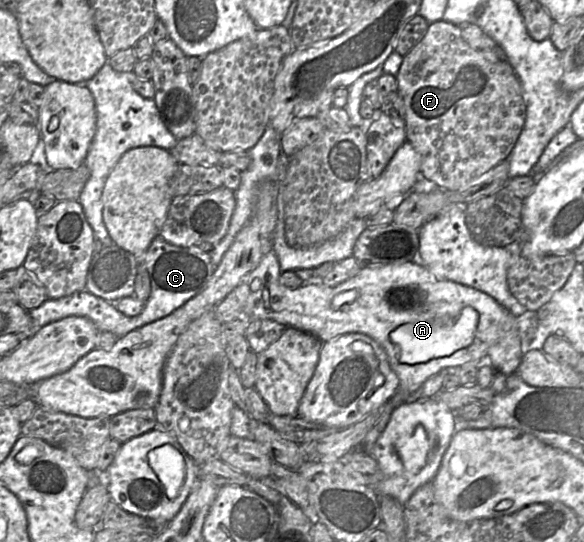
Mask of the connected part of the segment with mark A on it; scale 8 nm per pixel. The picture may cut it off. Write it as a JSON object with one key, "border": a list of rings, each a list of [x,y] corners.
{"border":[[[273,250],[269,251],[263,256],[259,265],[245,275],[238,285],[240,291],[245,294],[245,322],[250,322],[256,319],[271,319],[287,327],[294,327],[296,329],[302,330],[317,337],[322,342],[327,342],[333,340],[341,335],[348,333],[363,333],[373,340],[375,340],[386,352],[390,367],[396,373],[399,378],[399,388],[394,396],[384,403],[383,414],[372,427],[372,429],[365,436],[360,449],[366,452],[370,452],[373,445],[385,429],[386,425],[390,420],[390,416],[394,409],[399,405],[404,403],[407,396],[414,392],[418,387],[420,387],[427,379],[438,374],[439,372],[446,369],[458,369],[466,364],[480,365],[487,360],[488,349],[497,343],[501,338],[505,337],[507,334],[518,334],[518,323],[517,318],[513,316],[509,311],[502,307],[495,299],[491,296],[476,290],[474,288],[437,278],[433,273],[431,273],[427,268],[419,264],[418,262],[406,262],[401,264],[391,264],[379,267],[365,267],[361,268],[357,275],[354,277],[338,284],[335,287],[327,287],[321,283],[314,283],[311,285],[302,285],[297,289],[287,288],[279,283],[279,276],[281,274],[280,265],[277,256]]]}

